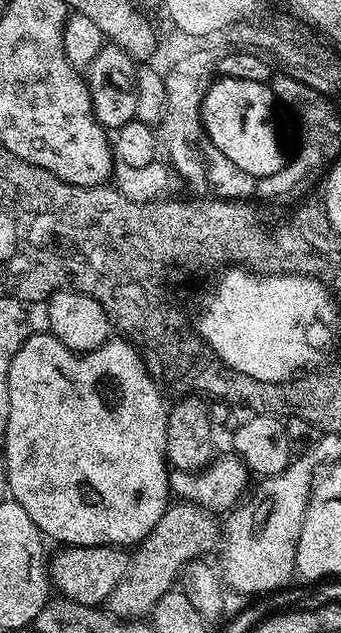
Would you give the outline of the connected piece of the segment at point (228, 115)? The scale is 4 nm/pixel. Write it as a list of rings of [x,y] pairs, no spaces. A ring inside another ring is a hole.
[[[227,77],[215,78],[206,89],[202,99],[202,106],[204,114],[201,116],[201,127],[205,138],[220,153],[224,153],[224,156],[228,157],[228,161],[232,161],[237,168],[260,180],[272,173],[276,173],[282,167],[284,164],[282,147],[278,144],[278,135],[274,132],[273,125],[270,124],[270,118],[274,115],[274,107],[276,108],[276,100],[266,83]]]

